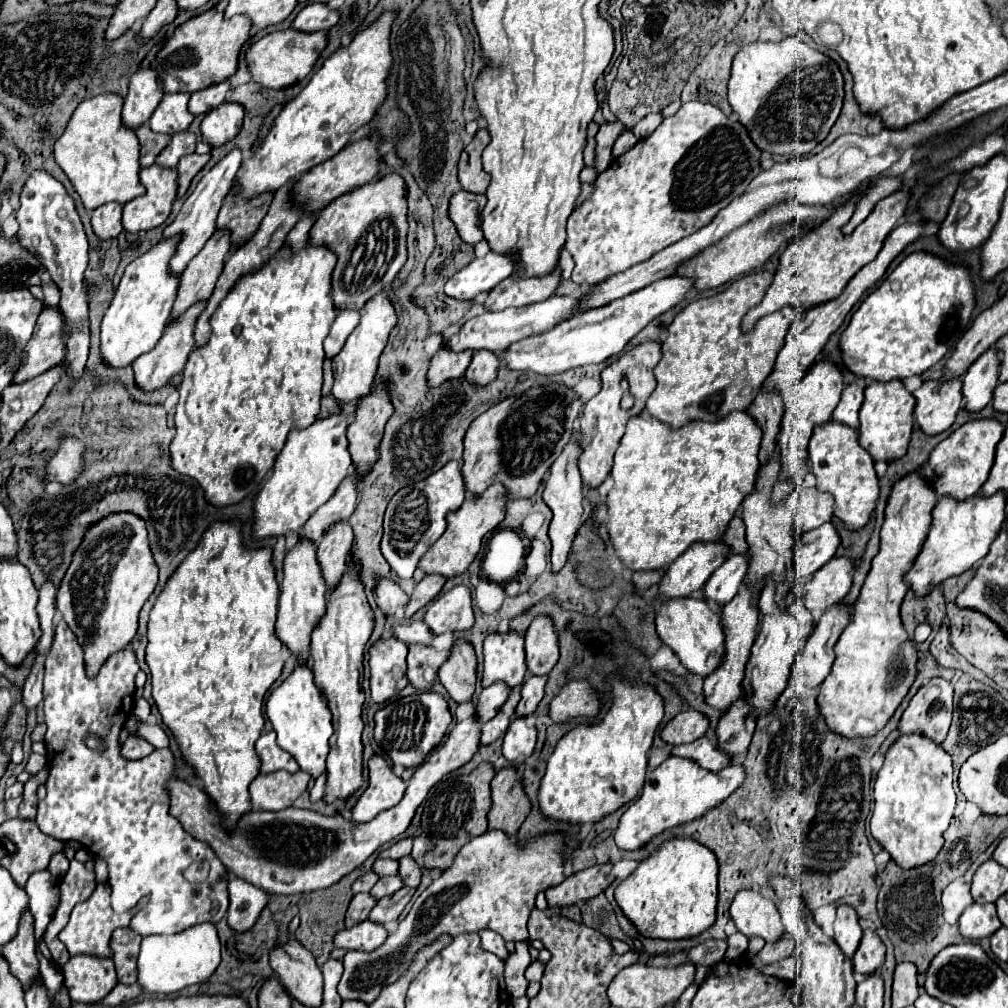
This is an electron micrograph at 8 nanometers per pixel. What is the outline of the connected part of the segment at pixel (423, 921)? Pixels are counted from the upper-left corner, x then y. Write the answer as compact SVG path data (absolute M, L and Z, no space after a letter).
M487 830L483 836L471 840L469 844L465 844L459 854L455 856L453 864L449 868L445 868L445 872L441 874L441 878L433 880L423 894L413 902L409 914L399 922L399 928L393 936L389 936L381 948L373 950L373 952L357 952L357 950L349 950L343 958L343 978L339 982L339 996L343 1000L363 1000L363 1002L373 1002L381 988L385 984L395 982L403 970L411 964L413 954L423 948L423 944L429 944L431 940L435 940L439 934L449 932L451 936L457 934L465 934L465 932L477 932L483 928L491 928L497 934L501 934L505 940L527 940L527 918L529 912L535 906L535 896L541 890L547 890L553 884L559 884L565 880L565 832L545 832L539 836L531 836L523 842L519 842L515 836L509 836L501 830Z

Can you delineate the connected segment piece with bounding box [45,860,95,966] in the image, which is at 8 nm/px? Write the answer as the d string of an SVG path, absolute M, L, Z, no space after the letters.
M71 860L67 874L59 882L59 906L55 910L53 920L49 922L49 926L45 930L45 942L51 950L53 962L57 966L67 964L67 960L69 960L69 952L61 944L57 934L69 922L69 914L71 914L73 906L79 902L85 902L93 894L93 890L95 890L95 874L89 872L81 862Z

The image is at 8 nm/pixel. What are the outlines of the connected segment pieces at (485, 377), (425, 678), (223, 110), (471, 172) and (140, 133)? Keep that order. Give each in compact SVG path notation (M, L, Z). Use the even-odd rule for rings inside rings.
M475 352L473 360L465 372L467 380L475 382L475 384L489 384L495 376L497 376L497 368L499 368L499 356L495 352Z
M413 644L409 646L409 656L407 656L407 678L417 690L431 690L437 672L447 660L449 652L447 650L435 650L433 646L421 646Z
M225 102L219 108L205 114L201 122L201 138L209 146L221 146L233 136L237 136L241 124L243 124L245 110L241 104ZM237 126L237 130L235 130Z
M479 128L477 134L473 136L473 140L461 152L459 182L461 182L463 190L475 192L475 194L487 190L491 176L487 176L487 172L483 172L483 164L481 164L481 152L485 146L487 146L487 130Z
M143 124L141 128L137 128L135 134L137 134L139 144L141 144L141 156L139 156L141 168L145 168L145 166L153 166L157 154L169 144L169 138L171 138L171 136L155 134L155 132L149 128L149 124Z

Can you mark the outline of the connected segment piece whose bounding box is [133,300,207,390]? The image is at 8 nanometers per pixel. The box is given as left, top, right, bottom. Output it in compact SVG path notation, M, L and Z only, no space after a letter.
M201 300L199 304L193 304L183 316L179 316L179 320L175 320L175 324L167 324L163 338L159 340L159 344L151 350L145 352L143 356L139 356L137 360L133 360L133 372L135 372L135 382L143 388L143 390L155 390L161 388L163 384L167 384L173 376L177 376L183 370L183 364L191 352L191 348L195 346L193 334L195 334L195 322L199 318L199 314L207 308L207 300Z

